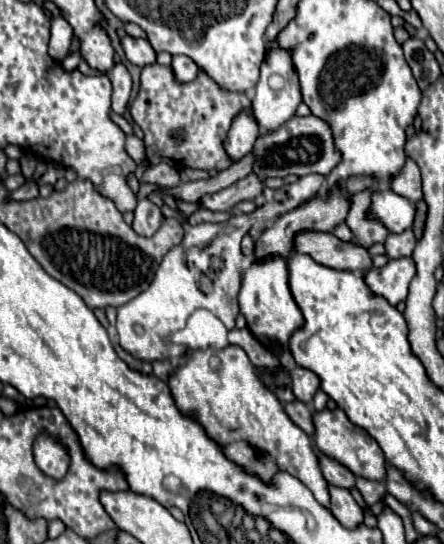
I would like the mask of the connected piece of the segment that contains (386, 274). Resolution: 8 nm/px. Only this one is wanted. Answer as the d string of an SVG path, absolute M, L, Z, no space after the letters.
M396 258L388 260L380 268L372 268L366 272L364 282L372 290L372 294L382 296L392 306L406 300L408 284L416 274L416 266L412 258Z

